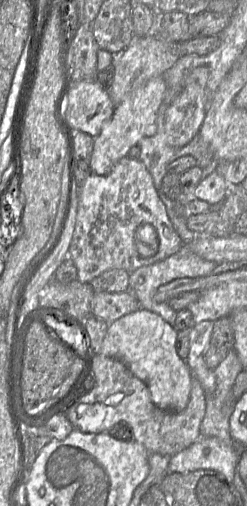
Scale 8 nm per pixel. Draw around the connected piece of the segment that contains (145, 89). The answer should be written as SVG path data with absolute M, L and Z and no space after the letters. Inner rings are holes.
M157 76L134 90L120 104L115 105L113 115L104 123L100 133L94 137L92 154L88 159L91 173L97 175L110 173L115 164L127 156L129 150L142 138L155 135L157 111L165 98L166 91L164 77Z

